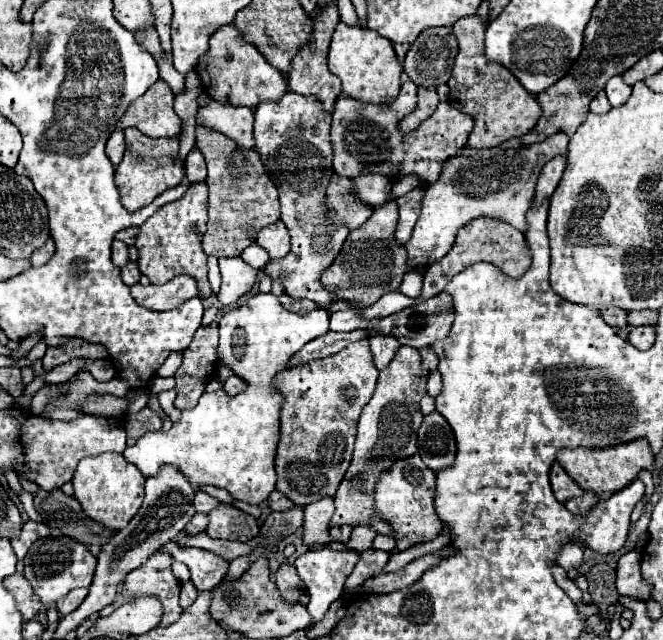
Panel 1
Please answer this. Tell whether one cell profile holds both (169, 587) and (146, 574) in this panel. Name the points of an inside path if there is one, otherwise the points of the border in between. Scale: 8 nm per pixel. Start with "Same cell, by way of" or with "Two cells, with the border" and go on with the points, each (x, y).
Same cell, by way of (168, 587)

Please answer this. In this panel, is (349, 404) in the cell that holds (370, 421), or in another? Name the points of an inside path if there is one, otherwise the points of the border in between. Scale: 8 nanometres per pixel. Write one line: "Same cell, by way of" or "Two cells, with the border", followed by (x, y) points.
Two cells, with the border (335, 493), (351, 464), (356, 441), (356, 430), (358, 430), (357, 423), (363, 412), (363, 407), (367, 405), (373, 396), (380, 370)

